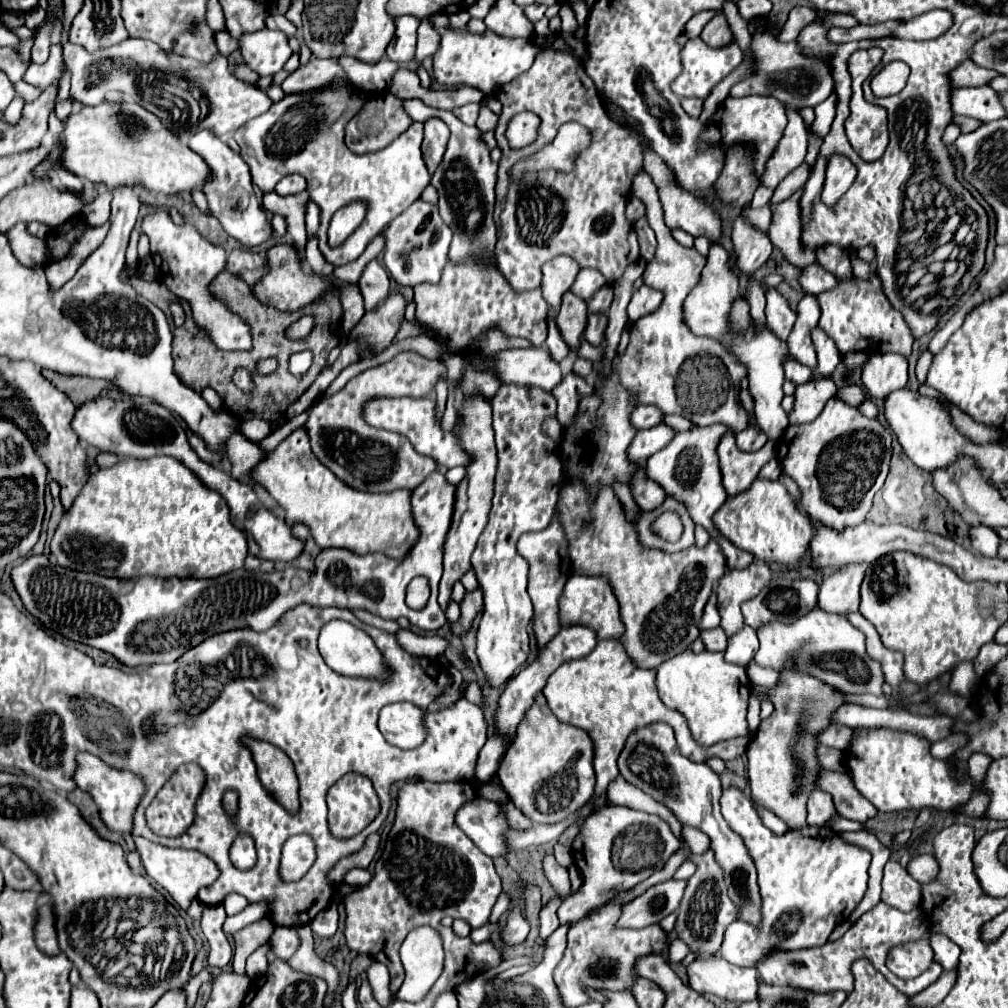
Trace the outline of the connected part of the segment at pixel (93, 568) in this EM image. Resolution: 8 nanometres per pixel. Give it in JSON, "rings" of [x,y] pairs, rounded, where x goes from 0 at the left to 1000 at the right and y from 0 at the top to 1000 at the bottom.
{"rings":[[[127,453],[127,455],[119,455],[111,463],[97,465],[93,471],[87,473],[85,481],[81,483],[81,487],[77,489],[77,493],[73,495],[69,505],[63,507],[60,521],[54,527],[54,533],[50,537],[50,551],[62,563],[83,566],[83,568],[97,568],[97,570],[105,570],[105,572],[117,572],[117,574],[131,574],[131,572],[139,572],[139,570],[159,570],[159,572],[173,570],[173,572],[208,574],[208,572],[216,572],[216,570],[228,568],[232,564],[238,564],[242,561],[242,553],[246,551],[246,543],[244,543],[244,531],[228,519],[228,507],[226,507],[224,497],[214,487],[208,487],[206,483],[202,483],[198,479],[198,475],[192,473],[192,469],[188,465],[185,465],[179,457],[175,457],[171,453],[149,453],[149,455],[129,455]]]}

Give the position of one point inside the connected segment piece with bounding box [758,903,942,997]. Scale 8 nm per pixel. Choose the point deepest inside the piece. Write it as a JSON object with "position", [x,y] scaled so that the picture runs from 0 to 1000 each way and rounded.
{"position":[817,961]}

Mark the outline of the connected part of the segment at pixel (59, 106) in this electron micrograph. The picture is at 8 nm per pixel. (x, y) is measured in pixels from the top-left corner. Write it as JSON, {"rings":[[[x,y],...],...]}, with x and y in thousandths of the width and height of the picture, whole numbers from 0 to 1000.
{"rings":[[[71,96],[66,99],[61,99],[57,98],[56,100],[56,106],[55,106],[55,112],[58,118],[60,118],[63,122],[65,120],[67,117],[67,114],[72,111],[72,102],[74,101]]]}

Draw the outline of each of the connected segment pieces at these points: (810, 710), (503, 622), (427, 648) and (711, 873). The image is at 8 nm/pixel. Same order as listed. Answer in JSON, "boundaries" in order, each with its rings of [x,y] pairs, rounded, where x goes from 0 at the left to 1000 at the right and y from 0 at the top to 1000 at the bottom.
{"boundaries":[[[[780,662],[774,668],[774,680],[762,686],[762,693],[768,697],[768,707],[754,717],[754,725],[744,735],[742,745],[740,745],[746,793],[754,801],[772,809],[780,818],[784,818],[784,822],[796,822],[796,820],[800,820],[800,793],[802,793],[802,787],[808,785],[810,767],[813,763],[813,759],[810,755],[810,739],[812,739],[810,727],[823,719],[823,709],[827,707],[829,701],[835,699],[835,689],[833,689],[833,686],[825,684],[823,680]]],[[[498,382],[486,396],[490,406],[490,428],[494,443],[494,467],[490,475],[490,493],[484,521],[468,549],[468,563],[480,588],[480,608],[474,622],[474,658],[488,684],[502,678],[526,650],[524,618],[528,614],[528,598],[522,588],[524,559],[512,549],[512,537],[518,529],[538,527],[550,511],[558,477],[558,457],[554,443],[538,432],[536,422],[552,410],[548,390],[538,386],[522,386],[514,382]]],[[[397,624],[393,628],[395,632],[395,638],[407,646],[407,650],[413,650],[413,652],[425,652],[425,654],[433,654],[442,642],[444,642],[444,636],[438,634],[438,632],[419,632],[419,630],[413,630],[405,624]]],[[[702,842],[696,848],[688,848],[688,846],[685,848],[683,846],[681,852],[690,856],[692,862],[681,876],[681,886],[675,894],[669,924],[685,939],[685,943],[690,947],[690,951],[700,951],[700,949],[706,949],[708,945],[714,943],[720,920],[724,916],[732,914],[732,900],[728,898],[728,894],[724,894],[724,890],[720,886],[718,866],[716,866],[716,860],[712,858],[706,842]]]]}

